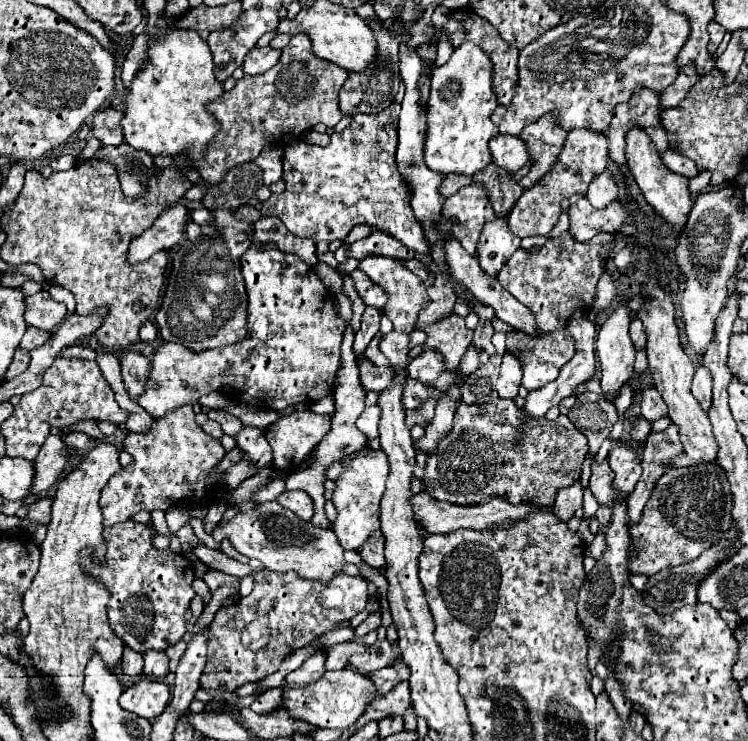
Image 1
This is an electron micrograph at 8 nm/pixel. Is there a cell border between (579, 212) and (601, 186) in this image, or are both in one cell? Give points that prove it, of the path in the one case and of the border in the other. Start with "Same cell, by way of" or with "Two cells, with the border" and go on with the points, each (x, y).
Two cells, with the border (585, 196), (591, 203), (591, 206), (594, 206), (596, 209), (606, 208), (617, 200)

